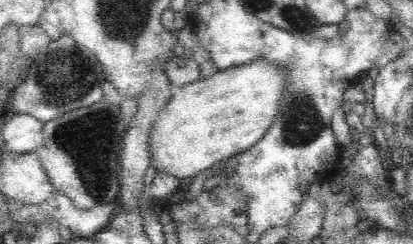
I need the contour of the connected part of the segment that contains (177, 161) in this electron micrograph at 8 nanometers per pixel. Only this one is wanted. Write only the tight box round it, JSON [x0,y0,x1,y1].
[150,60,283,180]

